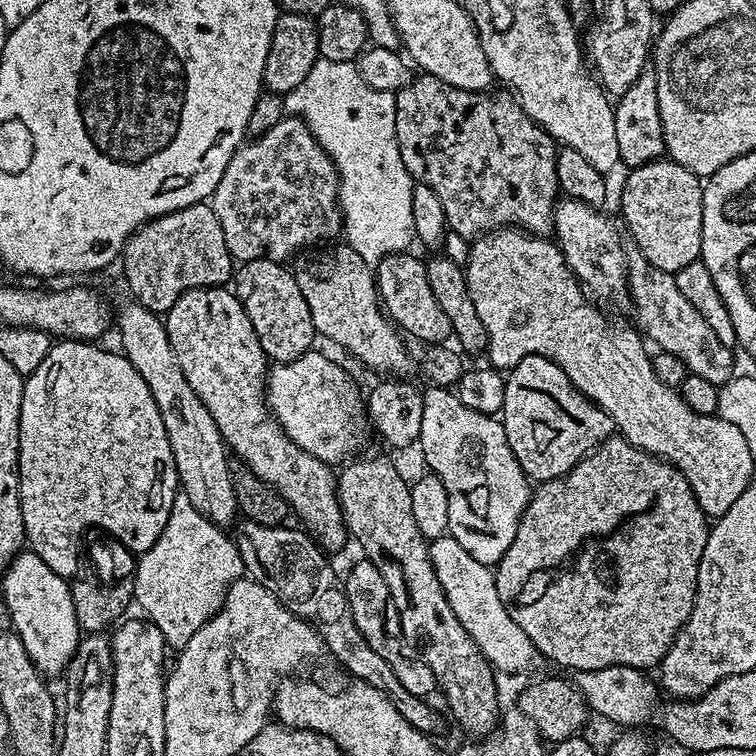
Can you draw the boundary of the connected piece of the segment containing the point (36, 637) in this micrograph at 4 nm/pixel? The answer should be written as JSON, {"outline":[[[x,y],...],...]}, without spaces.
{"outline":[[[31,550],[21,551],[19,556],[12,559],[12,565],[2,573],[2,580],[4,580],[2,602],[10,610],[12,628],[25,646],[26,654],[36,664],[37,671],[44,678],[63,677],[82,639],[82,629],[74,614],[74,602],[69,581],[63,576],[54,574],[54,570],[50,570],[50,566],[46,566],[46,562],[42,562],[42,558],[38,558]]]}

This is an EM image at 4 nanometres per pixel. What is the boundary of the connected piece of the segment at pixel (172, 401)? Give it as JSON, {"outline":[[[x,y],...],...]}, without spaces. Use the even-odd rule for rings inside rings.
{"outline":[[[127,302],[120,308],[120,313],[115,313],[114,324],[120,327],[120,344],[122,355],[142,374],[143,381],[150,388],[150,394],[154,396],[154,402],[158,404],[158,410],[162,414],[162,422],[166,426],[166,438],[170,438],[170,450],[174,454],[174,466],[180,479],[180,488],[190,498],[190,506],[198,510],[212,524],[228,526],[237,519],[238,509],[234,498],[234,486],[232,475],[228,469],[230,452],[226,447],[222,434],[210,418],[210,410],[202,406],[202,398],[190,390],[190,382],[186,382],[186,374],[182,374],[182,366],[178,366],[178,358],[174,358],[174,350],[170,346],[170,338],[164,329],[164,321],[157,313],[144,308],[135,302]]]}

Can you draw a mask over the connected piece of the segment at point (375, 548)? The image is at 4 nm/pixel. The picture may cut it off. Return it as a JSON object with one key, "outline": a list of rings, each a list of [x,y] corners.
{"outline":[[[363,456],[345,463],[338,472],[344,525],[364,547],[363,555],[382,570],[394,606],[400,611],[402,634],[409,644],[418,646],[419,659],[434,670],[439,695],[444,695],[450,716],[452,711],[461,730],[472,735],[469,737],[488,736],[502,715],[500,692],[496,689],[497,673],[478,650],[474,638],[466,634],[466,626],[450,610],[450,602],[446,602],[442,582],[438,582],[438,574],[434,574],[428,557],[429,541],[414,522],[409,481],[404,481],[403,474],[386,457]]]}

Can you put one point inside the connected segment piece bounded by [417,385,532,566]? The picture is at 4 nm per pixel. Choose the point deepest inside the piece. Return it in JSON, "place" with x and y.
{"place":[487,491]}

